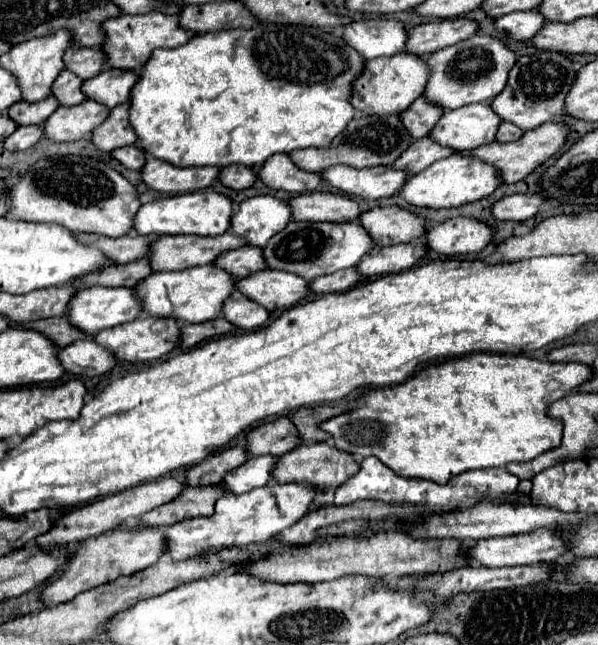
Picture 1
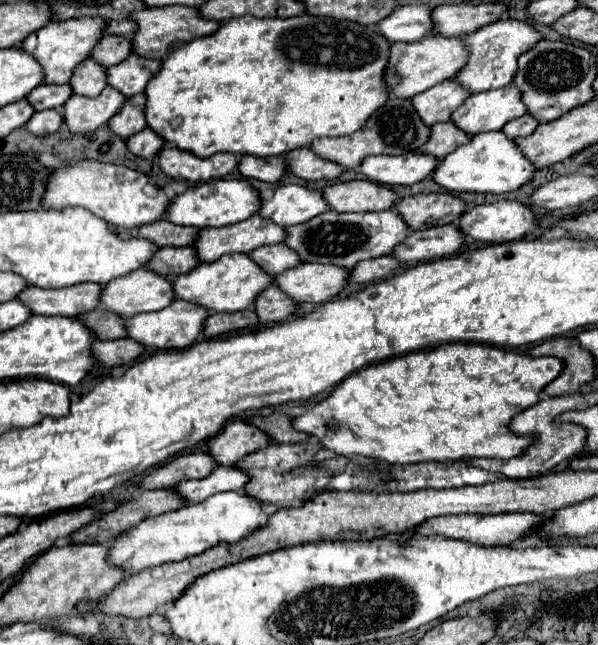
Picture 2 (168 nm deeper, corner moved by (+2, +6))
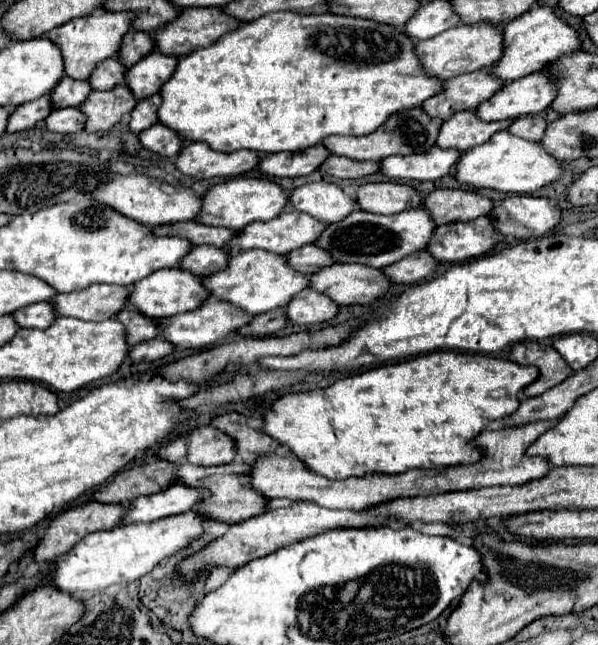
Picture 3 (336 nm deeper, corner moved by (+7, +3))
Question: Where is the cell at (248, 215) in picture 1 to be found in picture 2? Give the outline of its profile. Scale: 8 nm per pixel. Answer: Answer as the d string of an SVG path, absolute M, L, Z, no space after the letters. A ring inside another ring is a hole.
M288 184L280 186L270 200L264 200L258 214L262 218L272 218L276 224L294 226L320 216L326 210L330 210L330 204L326 204L320 190Z

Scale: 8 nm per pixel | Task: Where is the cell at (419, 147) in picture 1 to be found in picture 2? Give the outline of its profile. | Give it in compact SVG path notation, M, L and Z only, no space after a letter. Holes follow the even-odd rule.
M442 122L442 124L434 124L432 126L432 136L430 140L418 150L418 152L428 152L436 158L444 158L450 152L454 152L458 146L466 144L472 136L468 132L462 132L454 122Z

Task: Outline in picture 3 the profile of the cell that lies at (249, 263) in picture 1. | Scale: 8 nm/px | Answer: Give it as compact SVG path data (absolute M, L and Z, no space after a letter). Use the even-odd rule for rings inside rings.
M303 245L303 247L287 253L287 263L289 263L289 267L293 267L295 271L299 271L303 275L311 275L313 271L319 271L321 267L331 265L333 259L329 259L329 255L325 255L325 251L321 251L319 247Z

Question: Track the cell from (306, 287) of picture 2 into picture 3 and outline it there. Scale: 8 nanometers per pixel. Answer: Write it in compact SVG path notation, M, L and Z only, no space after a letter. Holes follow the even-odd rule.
M335 263L313 273L309 287L327 295L337 305L355 305L373 303L387 291L389 281L385 281L381 269Z

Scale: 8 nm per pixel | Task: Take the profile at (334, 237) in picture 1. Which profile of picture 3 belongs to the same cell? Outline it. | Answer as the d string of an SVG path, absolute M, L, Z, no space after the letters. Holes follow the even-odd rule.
M409 209L397 215L375 215L365 211L353 211L345 219L331 223L313 243L333 257L335 263L361 263L369 267L385 267L389 263L401 261L403 257L421 251L435 229L429 213L425 209Z

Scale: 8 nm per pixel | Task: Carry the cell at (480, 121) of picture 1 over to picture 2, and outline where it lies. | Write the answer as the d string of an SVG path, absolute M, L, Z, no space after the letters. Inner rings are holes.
M516 86L472 94L454 114L452 122L464 132L482 134L500 130L506 122L526 114L526 104Z

